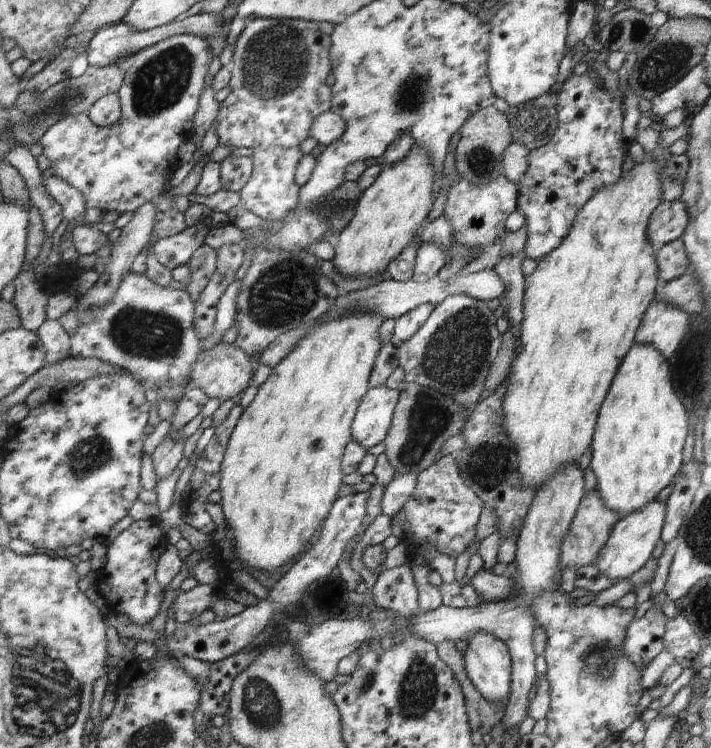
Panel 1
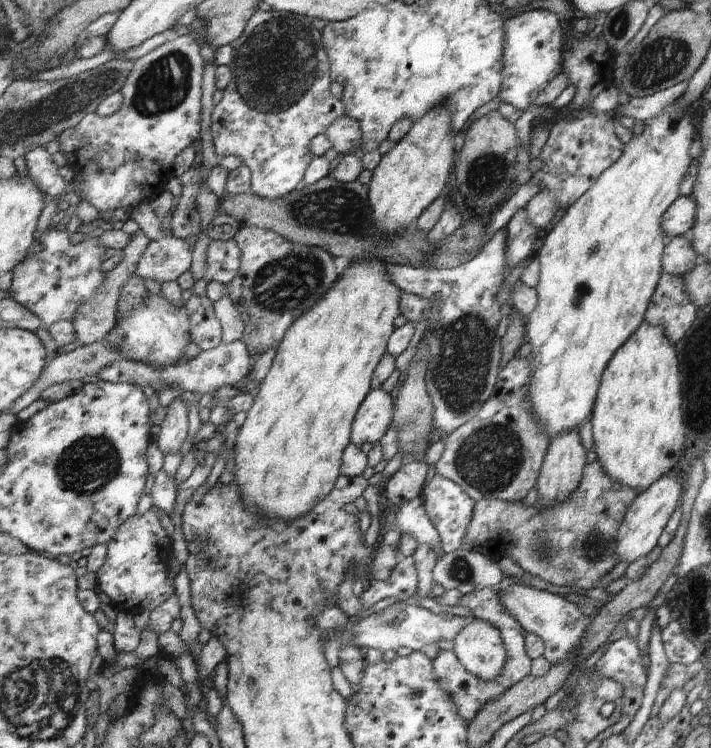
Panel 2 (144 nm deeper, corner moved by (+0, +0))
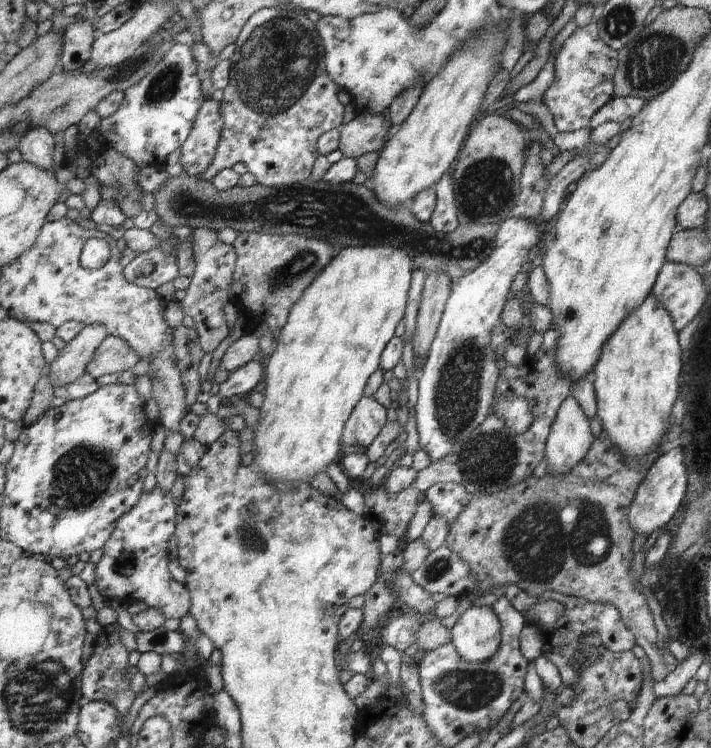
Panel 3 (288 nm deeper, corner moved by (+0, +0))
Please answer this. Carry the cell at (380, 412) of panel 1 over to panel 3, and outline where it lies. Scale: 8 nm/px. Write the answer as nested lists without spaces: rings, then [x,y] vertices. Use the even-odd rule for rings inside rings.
[[[365,396],[361,404],[357,404],[353,416],[349,418],[349,424],[345,426],[343,442],[345,446],[369,448],[369,444],[373,444],[373,440],[381,436],[381,426],[385,426],[383,406],[375,398]]]

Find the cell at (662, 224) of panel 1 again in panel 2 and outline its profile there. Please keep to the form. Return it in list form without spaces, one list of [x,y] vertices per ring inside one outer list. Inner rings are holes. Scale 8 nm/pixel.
[[[679,196],[661,216],[661,230],[665,238],[687,236],[689,230],[695,226],[695,198],[693,196]]]

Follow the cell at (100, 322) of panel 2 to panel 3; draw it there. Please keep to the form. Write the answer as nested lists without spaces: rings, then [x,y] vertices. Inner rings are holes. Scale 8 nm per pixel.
[[[91,324],[81,330],[81,334],[71,340],[51,366],[47,366],[47,374],[53,386],[67,386],[81,376],[89,374],[89,364],[93,364],[93,356],[97,356],[97,348],[109,340],[109,330],[103,324]]]

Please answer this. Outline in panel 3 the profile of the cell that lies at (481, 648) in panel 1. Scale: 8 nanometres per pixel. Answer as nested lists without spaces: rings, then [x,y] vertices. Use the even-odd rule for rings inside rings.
[[[469,606],[451,628],[451,646],[467,664],[485,664],[497,654],[501,626],[487,606]]]

